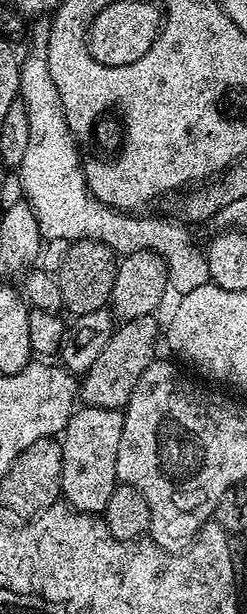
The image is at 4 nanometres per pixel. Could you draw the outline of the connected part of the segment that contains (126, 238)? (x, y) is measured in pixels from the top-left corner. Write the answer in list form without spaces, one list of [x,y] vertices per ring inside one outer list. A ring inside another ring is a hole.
[[[39,19],[35,26],[31,29],[31,46],[27,49],[27,54],[22,54],[19,63],[19,97],[22,100],[23,106],[25,107],[25,115],[29,115],[29,143],[25,150],[25,159],[21,159],[19,168],[17,170],[19,174],[19,180],[23,182],[23,195],[28,205],[31,206],[33,215],[37,219],[37,227],[39,228],[40,238],[46,239],[47,237],[51,241],[63,241],[62,243],[74,243],[76,241],[100,241],[105,243],[109,248],[115,252],[120,258],[128,257],[133,255],[137,251],[149,251],[155,253],[159,257],[163,258],[167,262],[167,280],[172,290],[176,289],[179,295],[191,292],[201,287],[203,284],[210,282],[211,276],[209,275],[209,263],[207,262],[206,252],[194,249],[191,246],[191,233],[183,225],[178,225],[175,221],[166,221],[163,217],[143,217],[147,215],[128,215],[120,210],[111,209],[107,205],[102,205],[101,202],[95,200],[91,196],[87,188],[87,180],[83,178],[84,166],[79,165],[79,149],[80,146],[77,144],[74,133],[69,131],[69,127],[65,123],[65,111],[61,107],[61,95],[57,95],[57,86],[53,83],[53,75],[49,75],[49,31],[51,30],[51,22],[47,19]]]

